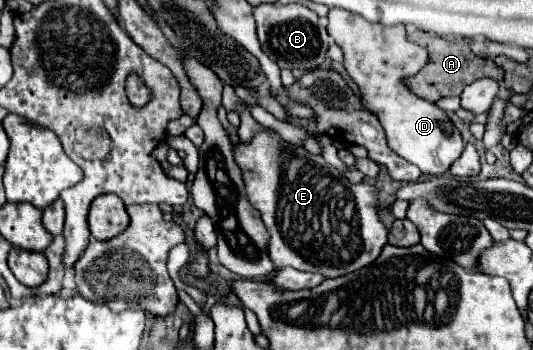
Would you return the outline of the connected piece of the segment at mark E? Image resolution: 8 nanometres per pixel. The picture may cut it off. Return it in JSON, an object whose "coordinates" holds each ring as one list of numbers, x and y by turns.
{"coordinates":[[270,127,254,133,248,143,234,143,234,159,242,169,250,205,262,213,276,269,294,267,332,279,378,259,388,229,380,219,376,187,362,181,350,185,346,175,328,165,322,155,288,145]]}

